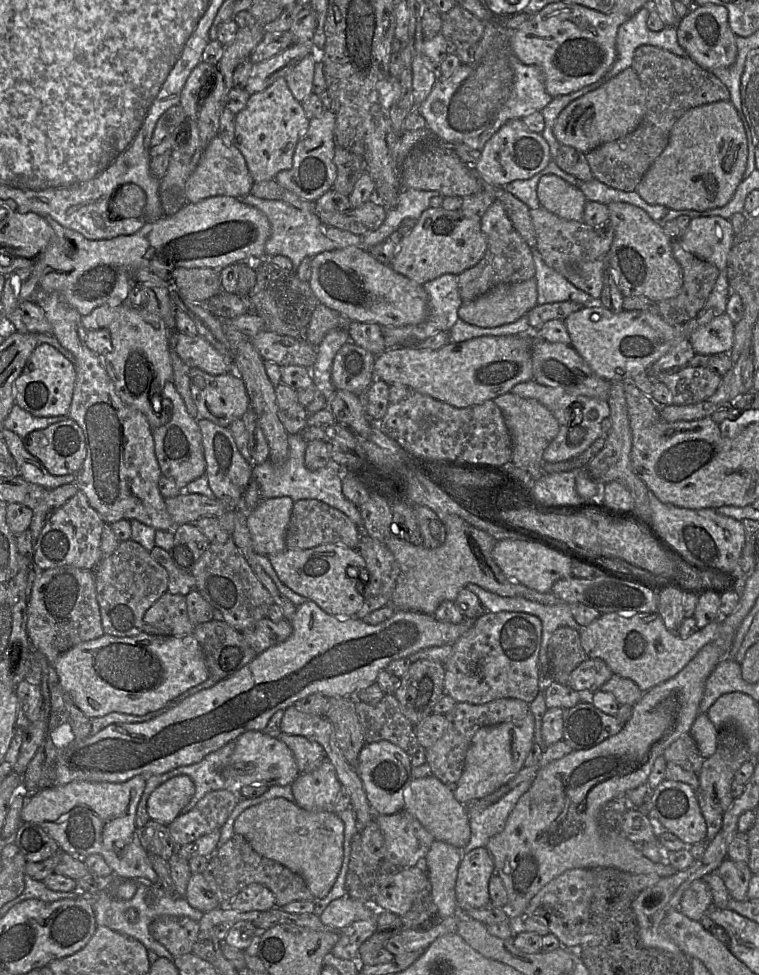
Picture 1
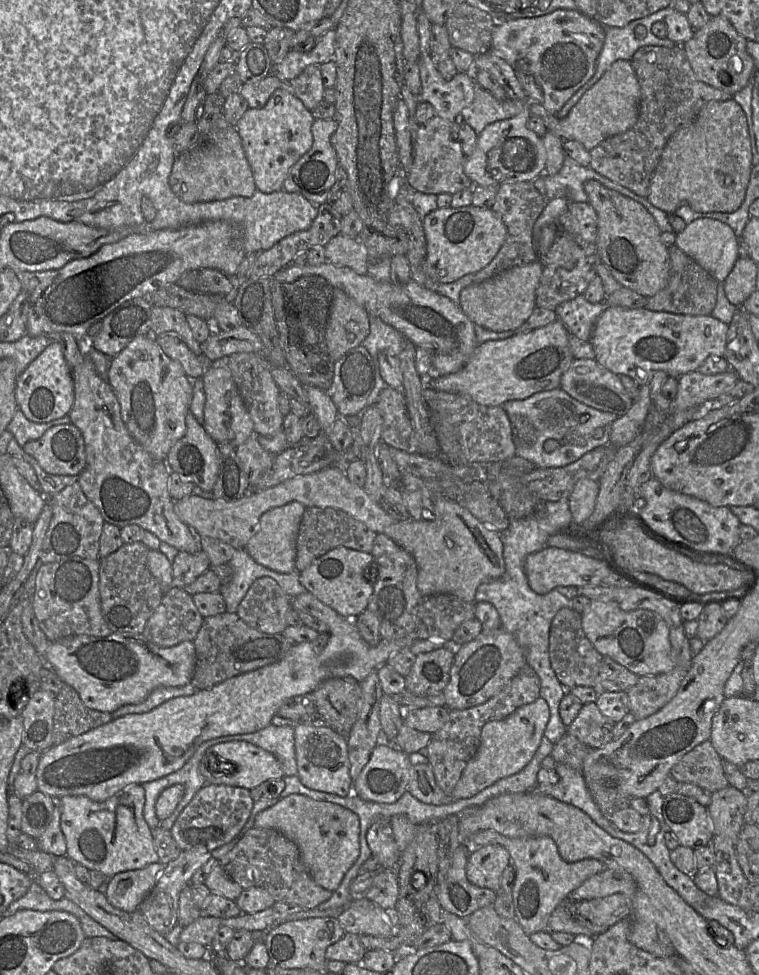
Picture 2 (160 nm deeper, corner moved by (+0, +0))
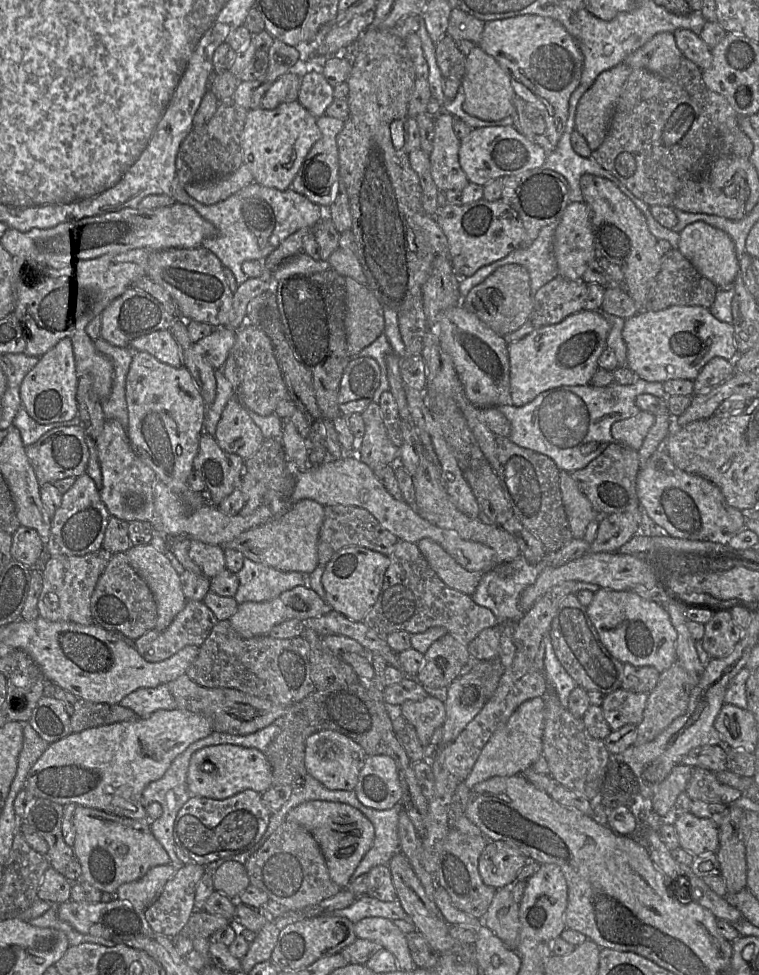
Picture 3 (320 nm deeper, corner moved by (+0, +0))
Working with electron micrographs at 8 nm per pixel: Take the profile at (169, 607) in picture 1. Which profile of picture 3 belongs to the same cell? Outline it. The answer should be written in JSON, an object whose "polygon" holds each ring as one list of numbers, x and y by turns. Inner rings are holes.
{"polygon":[[187,601,184,609,177,614,173,622,163,631,155,628,135,640,135,648,148,662,161,662,176,654,186,646,200,647,219,622,214,613,202,601]]}

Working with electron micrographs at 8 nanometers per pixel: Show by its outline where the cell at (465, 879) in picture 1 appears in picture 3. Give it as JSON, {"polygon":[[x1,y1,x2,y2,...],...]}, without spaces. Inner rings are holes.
{"polygon":[[488,840,478,860,478,872,485,885,498,890,513,885,519,871,528,862,528,857,515,846,503,841]]}

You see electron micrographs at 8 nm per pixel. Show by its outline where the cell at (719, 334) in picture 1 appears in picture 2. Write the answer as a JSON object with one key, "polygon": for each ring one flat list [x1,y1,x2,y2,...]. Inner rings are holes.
{"polygon":[[609,306,598,317,590,337,597,363,614,374,627,375,638,384,648,384,655,372,661,370,668,376,679,376,697,370,710,355,724,356,729,324,710,315,692,316,652,311,644,308]]}

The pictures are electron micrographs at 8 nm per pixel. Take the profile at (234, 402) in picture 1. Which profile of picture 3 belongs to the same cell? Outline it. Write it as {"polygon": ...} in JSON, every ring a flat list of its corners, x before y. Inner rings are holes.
{"polygon":[[236,396,227,402,214,438,220,448,243,459,254,455,264,441,260,428,253,422,248,410]]}

